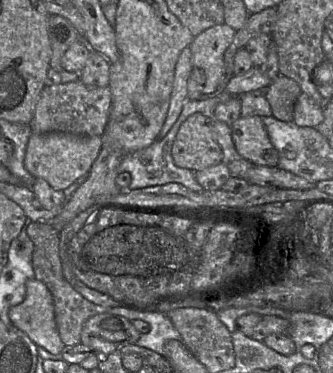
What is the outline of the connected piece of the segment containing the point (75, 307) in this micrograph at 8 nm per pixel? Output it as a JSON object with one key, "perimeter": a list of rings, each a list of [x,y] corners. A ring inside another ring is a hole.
{"perimeter":[[[35,249],[32,254],[32,267],[35,278],[46,285],[54,301],[54,314],[60,338],[65,346],[76,346],[81,343],[81,332],[85,322],[91,317],[111,312],[114,307],[104,307],[94,304],[80,295],[64,277],[57,276],[43,251]]]}

